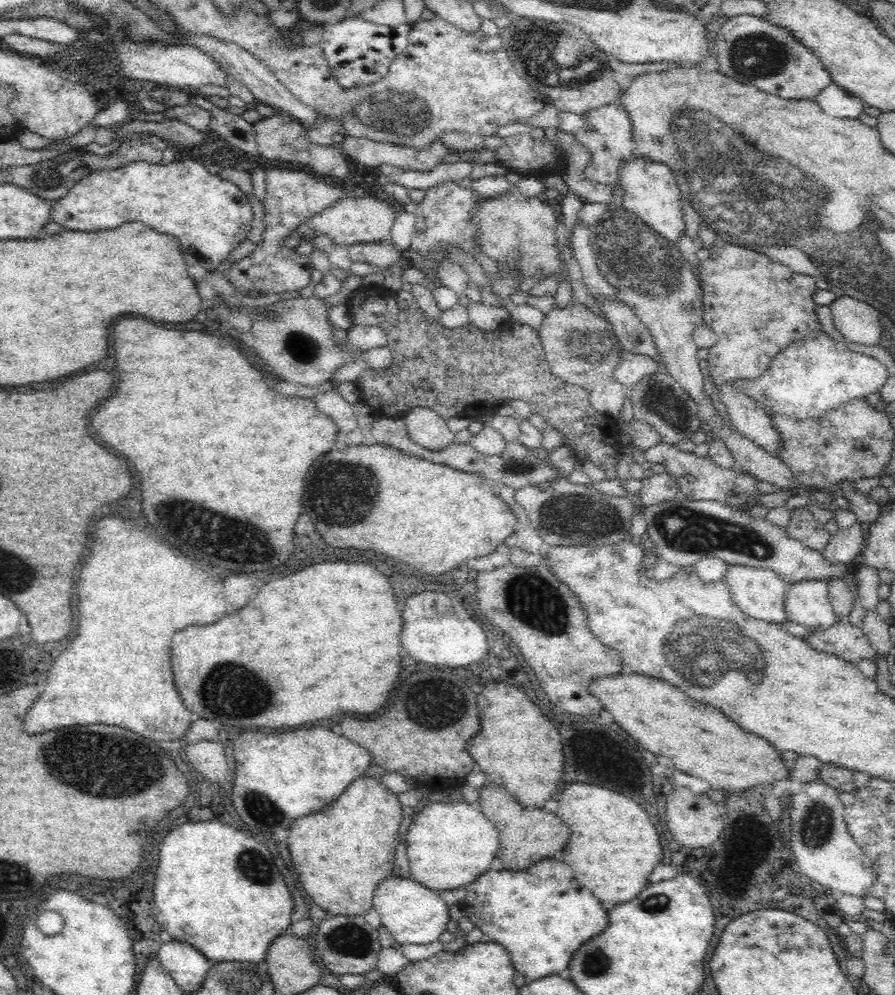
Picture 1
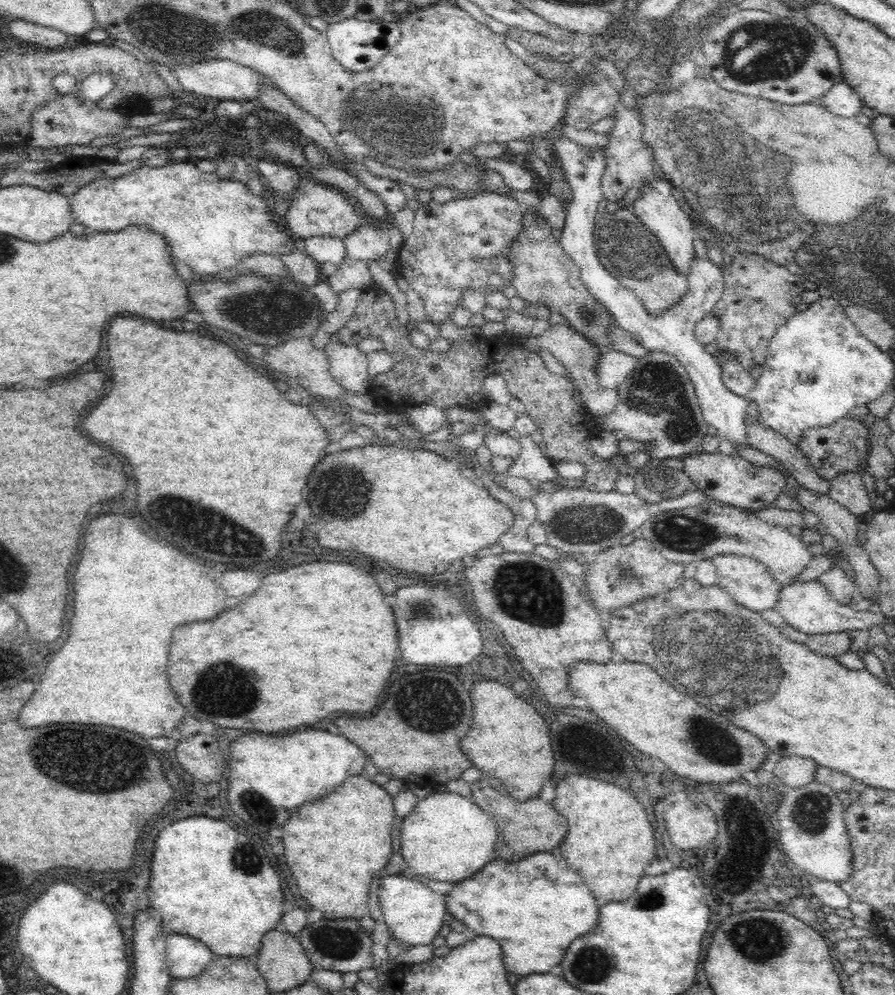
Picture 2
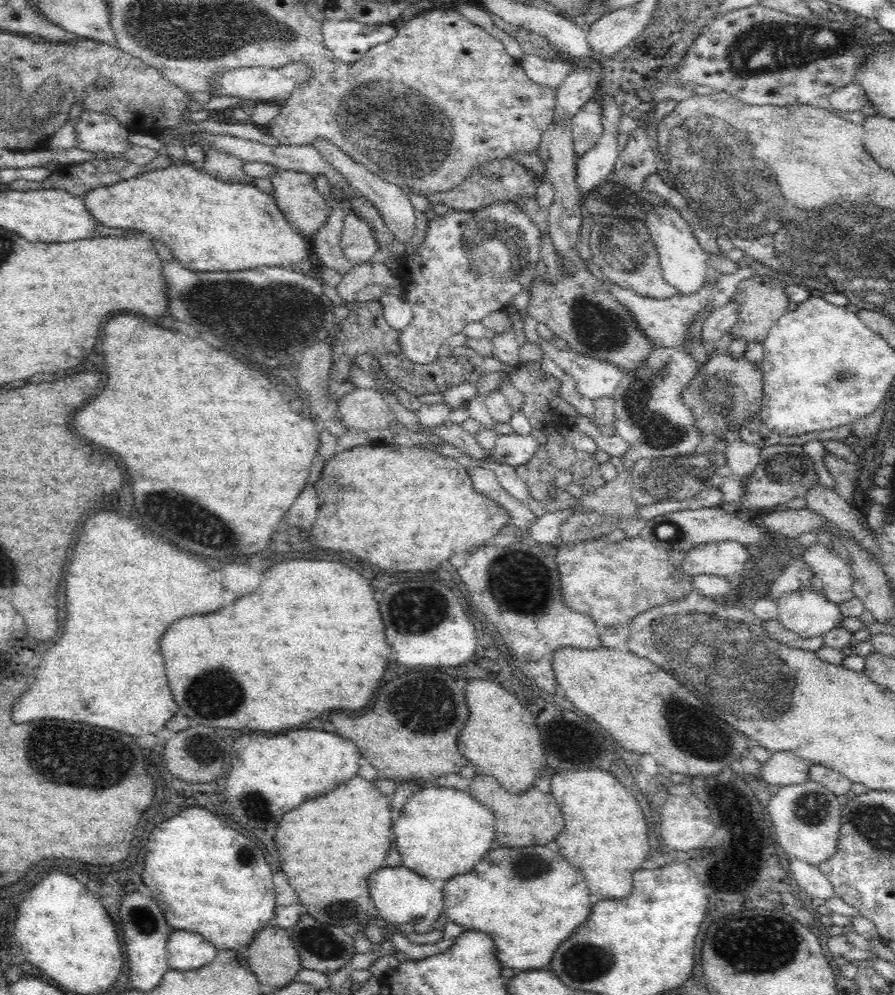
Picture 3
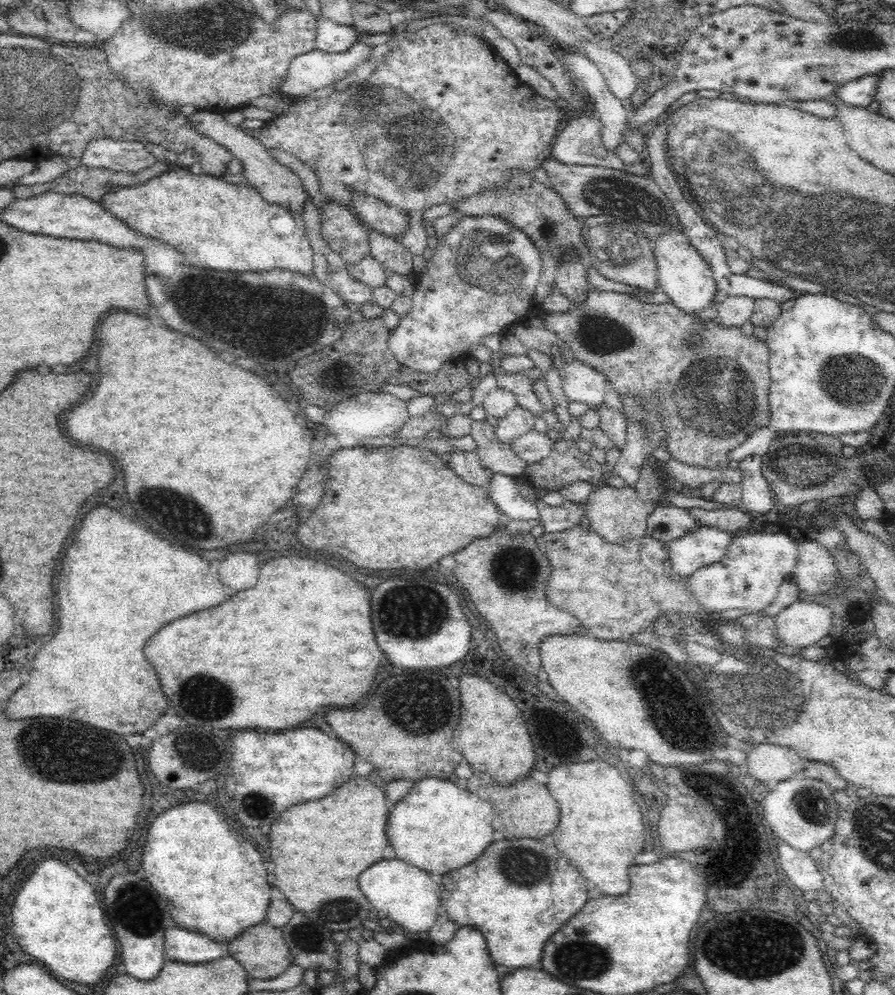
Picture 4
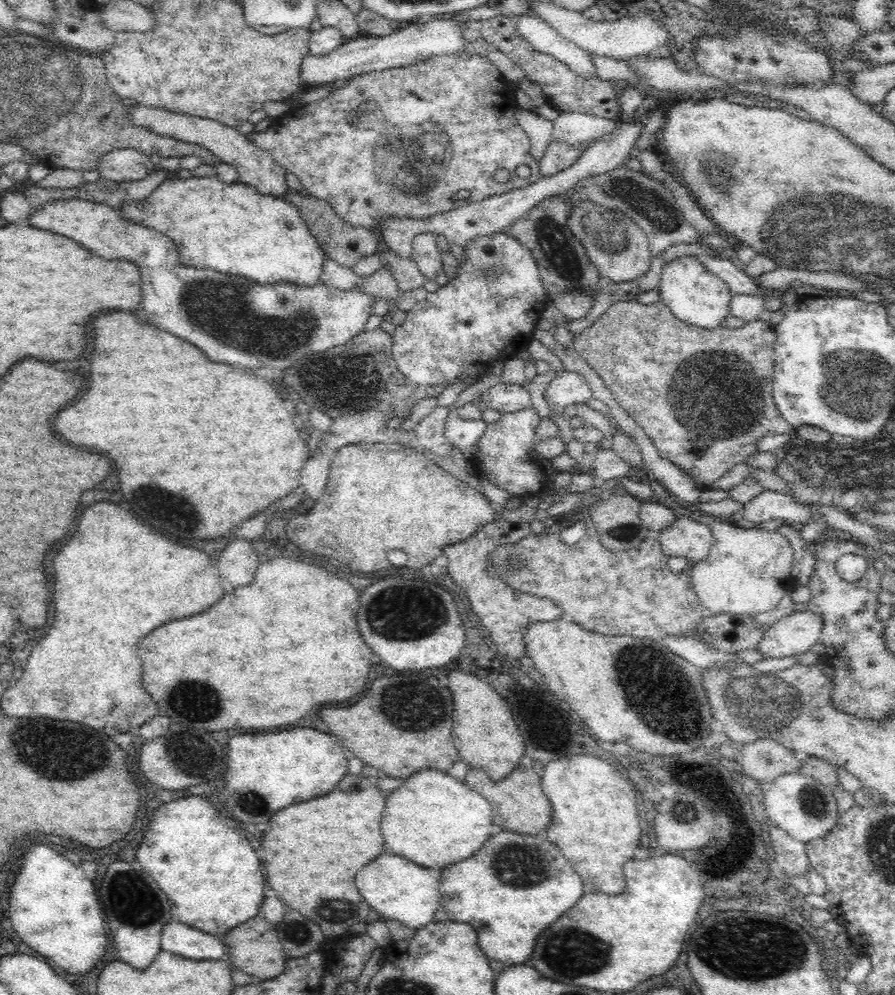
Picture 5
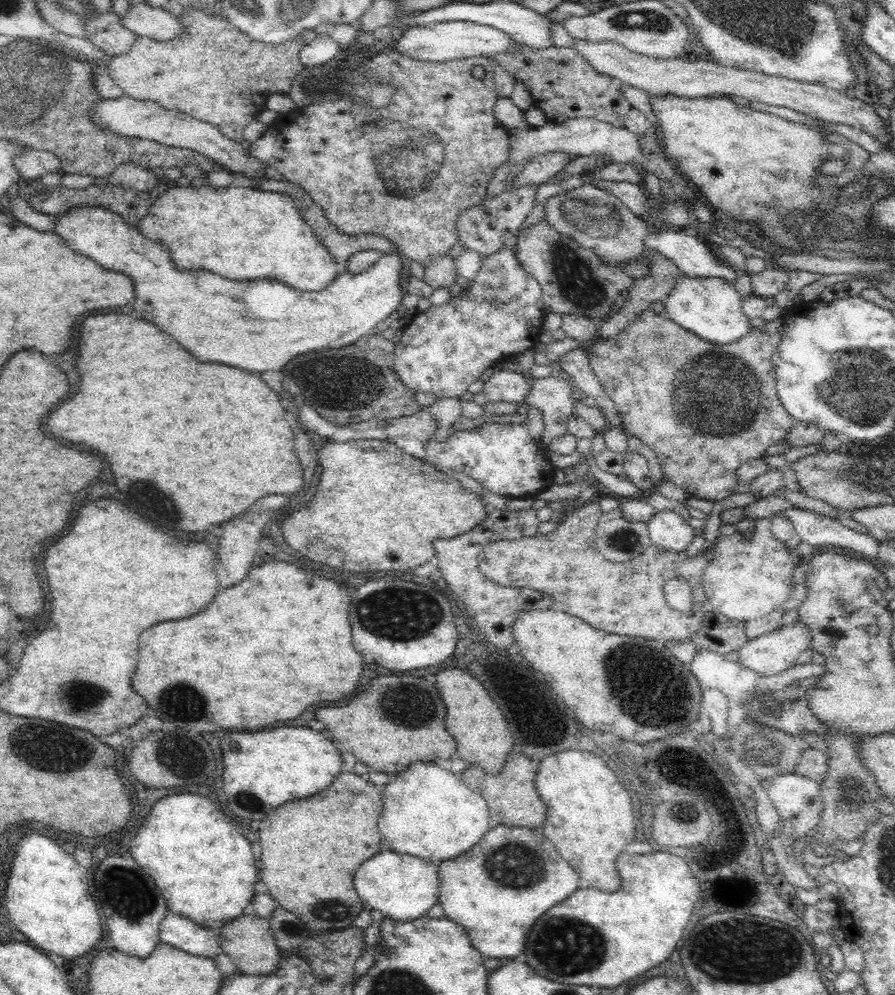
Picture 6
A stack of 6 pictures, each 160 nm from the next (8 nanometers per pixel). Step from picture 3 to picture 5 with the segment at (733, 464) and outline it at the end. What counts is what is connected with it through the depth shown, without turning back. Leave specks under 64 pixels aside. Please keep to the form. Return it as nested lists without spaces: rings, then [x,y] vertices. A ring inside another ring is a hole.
[[[764,490],[763,494],[744,503],[740,512],[746,521],[753,523],[783,520],[786,524],[797,524],[799,528],[803,528],[812,520],[815,510],[791,496]]]

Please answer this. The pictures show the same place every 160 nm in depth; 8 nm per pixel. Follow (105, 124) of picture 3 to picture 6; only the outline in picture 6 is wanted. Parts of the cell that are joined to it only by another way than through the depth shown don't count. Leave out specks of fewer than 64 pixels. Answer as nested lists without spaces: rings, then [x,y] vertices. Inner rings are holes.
[[[132,161],[117,166],[116,170],[113,170],[112,174],[107,177],[110,185],[138,192],[148,192],[158,182],[158,178],[150,169],[144,169],[144,167],[132,164]]]

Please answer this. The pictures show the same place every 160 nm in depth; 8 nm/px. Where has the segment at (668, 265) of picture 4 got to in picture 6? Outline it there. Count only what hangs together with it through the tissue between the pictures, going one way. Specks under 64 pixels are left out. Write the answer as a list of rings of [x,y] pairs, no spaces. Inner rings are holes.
[[[682,276],[676,284],[676,290],[672,290],[664,298],[666,315],[678,326],[697,334],[704,342],[710,342],[715,346],[728,346],[738,342],[744,336],[756,329],[750,324],[750,318],[743,311],[743,297],[735,290],[732,283],[728,283],[719,277],[686,277]]]

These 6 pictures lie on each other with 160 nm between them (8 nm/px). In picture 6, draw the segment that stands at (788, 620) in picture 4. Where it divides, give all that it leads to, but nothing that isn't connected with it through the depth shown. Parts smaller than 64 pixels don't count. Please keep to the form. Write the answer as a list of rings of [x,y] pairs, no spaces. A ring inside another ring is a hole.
[[[795,623],[789,626],[784,626],[781,629],[761,634],[752,640],[747,640],[742,648],[737,650],[738,665],[750,669],[758,676],[771,676],[788,670],[796,664],[796,660],[800,653],[810,644],[810,633],[808,633],[808,625],[804,623]]]

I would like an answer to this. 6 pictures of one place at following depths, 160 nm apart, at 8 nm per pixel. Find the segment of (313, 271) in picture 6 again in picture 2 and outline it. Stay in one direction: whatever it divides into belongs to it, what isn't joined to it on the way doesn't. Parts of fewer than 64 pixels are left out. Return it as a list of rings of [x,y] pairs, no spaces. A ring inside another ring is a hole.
[[[181,158],[173,159],[168,164],[159,166],[158,168],[141,166],[139,169],[134,169],[131,173],[125,174],[120,178],[94,179],[86,186],[80,187],[78,192],[75,192],[72,195],[70,198],[70,207],[72,207],[72,214],[75,218],[76,224],[84,224],[84,226],[88,227],[88,230],[93,232],[119,232],[127,229],[127,227],[131,225],[146,226],[149,230],[161,234],[161,236],[164,237],[166,244],[170,246],[170,254],[172,254],[172,256],[176,256],[178,261],[184,262],[184,264],[190,268],[190,271],[205,277],[207,275],[215,275],[219,272],[224,272],[224,270],[228,270],[229,268],[234,268],[234,266],[240,264],[240,260],[244,260],[244,257],[256,253],[280,256],[283,254],[290,254],[300,248],[300,240],[296,239],[286,230],[275,214],[271,214],[267,211],[267,209],[273,209],[268,195],[260,196],[254,194],[243,182],[218,178],[214,173],[200,171],[194,163],[185,163]]]

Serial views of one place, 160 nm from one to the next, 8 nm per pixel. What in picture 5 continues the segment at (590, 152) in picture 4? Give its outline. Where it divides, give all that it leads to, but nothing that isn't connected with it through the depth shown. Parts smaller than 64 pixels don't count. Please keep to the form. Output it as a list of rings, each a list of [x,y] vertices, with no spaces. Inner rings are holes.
[[[552,140],[546,148],[546,152],[538,157],[538,175],[540,178],[552,176],[552,174],[572,166],[580,158],[584,149],[584,147]]]

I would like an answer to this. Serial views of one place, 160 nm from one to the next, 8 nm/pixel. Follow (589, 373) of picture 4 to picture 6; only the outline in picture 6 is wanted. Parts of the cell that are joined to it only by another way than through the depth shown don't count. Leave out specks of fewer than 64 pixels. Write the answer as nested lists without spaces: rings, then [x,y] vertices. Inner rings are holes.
[[[550,376],[544,378],[536,378],[532,385],[529,386],[528,394],[524,398],[524,402],[539,410],[544,422],[544,430],[541,434],[539,444],[545,446],[545,450],[549,452],[549,444],[553,438],[562,436],[567,433],[568,419],[574,414],[572,411],[572,388],[559,376]]]

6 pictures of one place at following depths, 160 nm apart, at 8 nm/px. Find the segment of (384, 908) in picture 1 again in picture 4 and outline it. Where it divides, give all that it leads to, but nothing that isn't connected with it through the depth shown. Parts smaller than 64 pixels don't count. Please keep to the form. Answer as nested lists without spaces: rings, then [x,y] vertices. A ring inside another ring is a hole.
[[[399,858],[380,860],[358,878],[358,884],[370,900],[375,918],[388,917],[410,932],[427,932],[441,913],[441,874],[432,874],[416,868]]]

